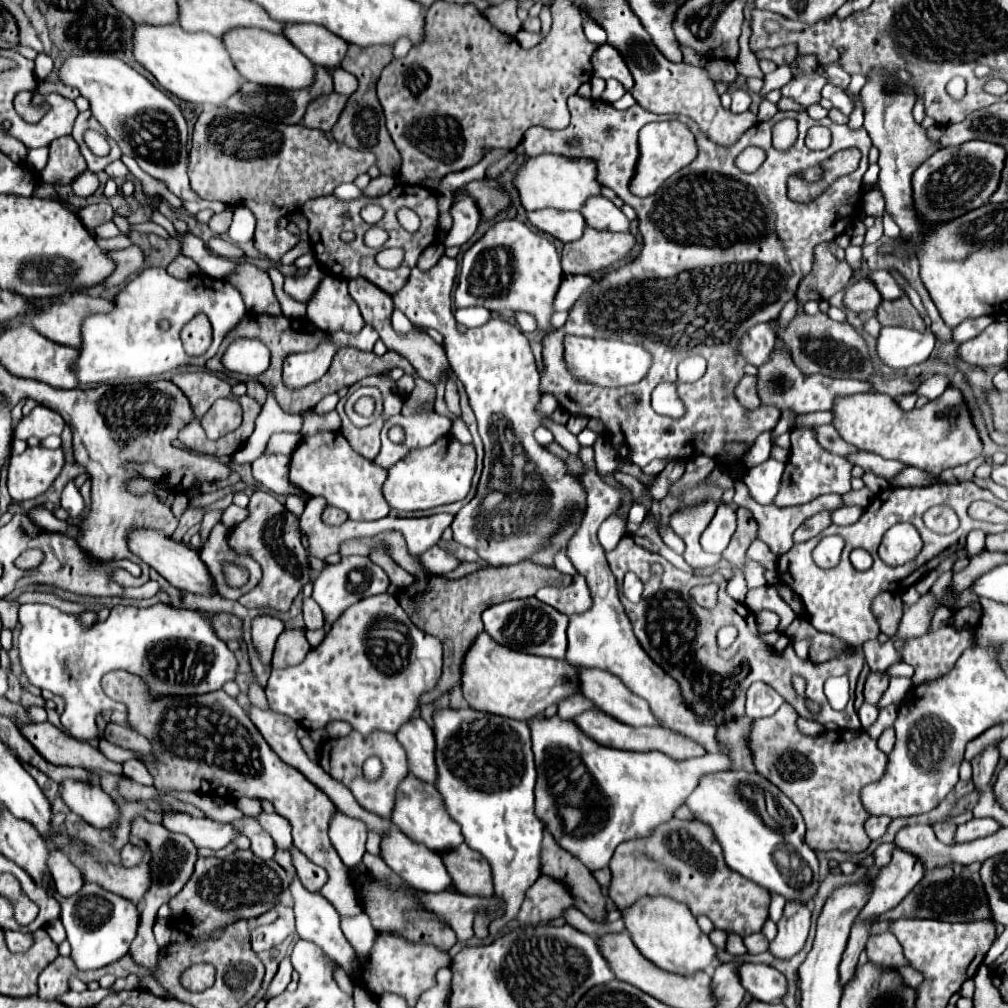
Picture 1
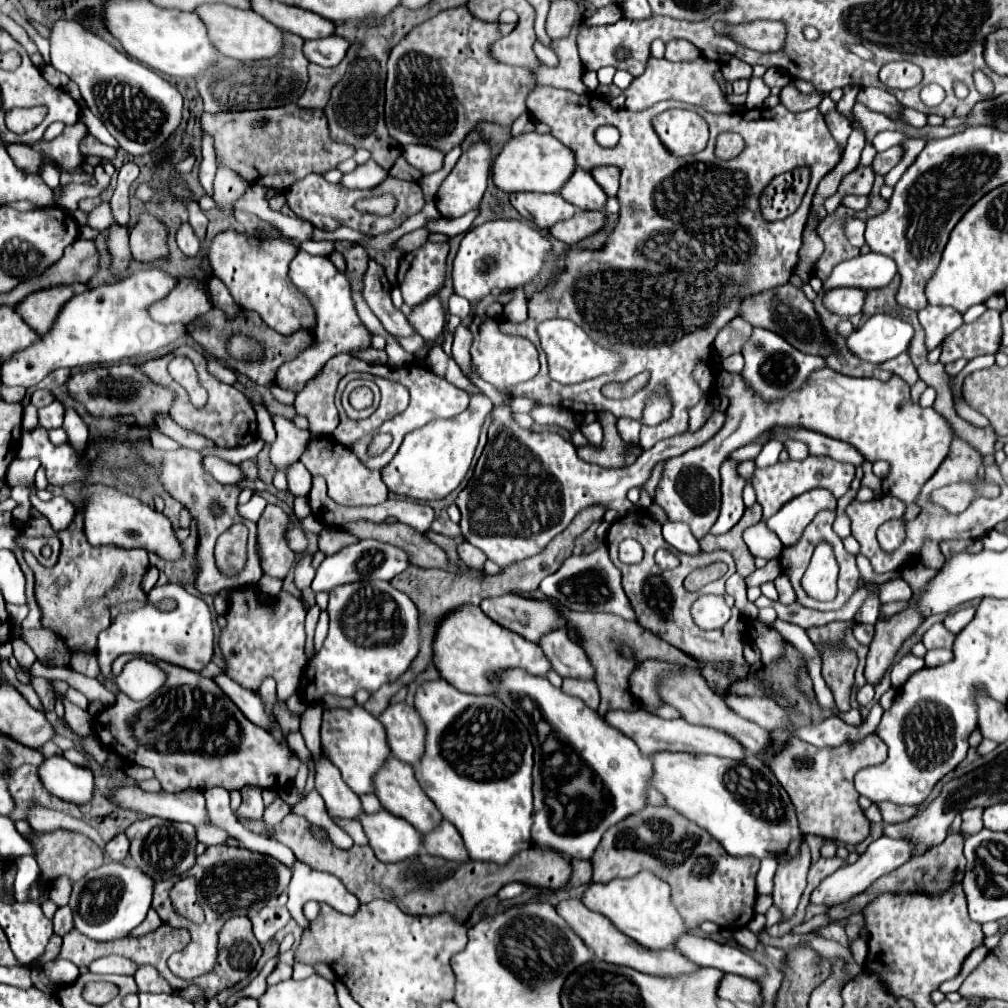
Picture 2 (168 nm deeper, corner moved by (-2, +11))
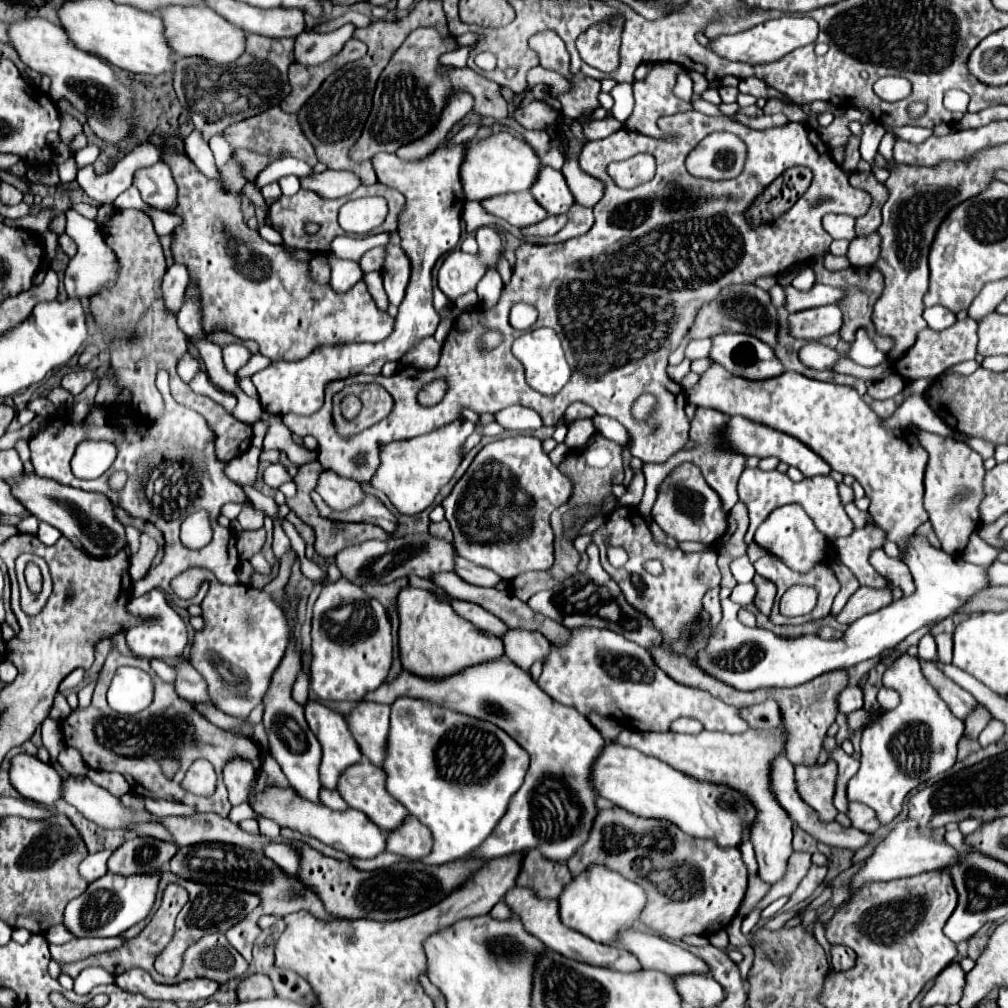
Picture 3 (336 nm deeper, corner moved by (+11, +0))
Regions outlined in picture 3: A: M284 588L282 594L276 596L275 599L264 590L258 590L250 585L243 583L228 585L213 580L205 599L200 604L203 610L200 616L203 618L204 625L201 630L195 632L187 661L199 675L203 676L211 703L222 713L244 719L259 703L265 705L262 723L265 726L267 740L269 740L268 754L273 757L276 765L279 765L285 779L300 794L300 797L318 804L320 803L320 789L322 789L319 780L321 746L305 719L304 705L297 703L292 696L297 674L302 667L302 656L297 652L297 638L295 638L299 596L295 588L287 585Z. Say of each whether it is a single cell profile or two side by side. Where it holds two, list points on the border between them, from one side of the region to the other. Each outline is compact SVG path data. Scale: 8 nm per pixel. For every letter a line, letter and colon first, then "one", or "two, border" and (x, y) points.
A: two, border (276, 599), (286, 619), (288, 643), (270, 677), (262, 702)

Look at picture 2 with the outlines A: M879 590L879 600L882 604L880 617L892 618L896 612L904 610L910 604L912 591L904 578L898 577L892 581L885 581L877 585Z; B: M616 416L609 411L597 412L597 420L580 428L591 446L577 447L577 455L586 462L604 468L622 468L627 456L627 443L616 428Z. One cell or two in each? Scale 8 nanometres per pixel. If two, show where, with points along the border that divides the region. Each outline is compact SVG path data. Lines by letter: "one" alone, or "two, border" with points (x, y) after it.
A: two, border (909, 602), (891, 601), (885, 602), (882, 605)
B: two, border (597, 420), (602, 429), (602, 441), (599, 446), (591, 445)

